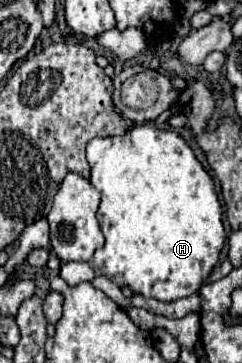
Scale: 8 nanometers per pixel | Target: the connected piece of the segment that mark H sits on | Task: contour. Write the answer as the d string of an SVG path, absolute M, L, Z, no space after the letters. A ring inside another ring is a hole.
M145 123L121 137L95 137L87 145L87 161L91 165L91 185L101 193L97 219L105 235L103 249L89 261L95 275L105 275L119 287L129 285L133 293L159 301L177 301L197 293L219 261L225 229L213 177L187 141L175 131L163 131L153 127L153 123Z

